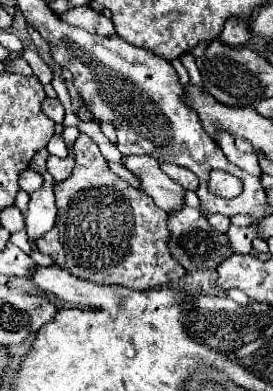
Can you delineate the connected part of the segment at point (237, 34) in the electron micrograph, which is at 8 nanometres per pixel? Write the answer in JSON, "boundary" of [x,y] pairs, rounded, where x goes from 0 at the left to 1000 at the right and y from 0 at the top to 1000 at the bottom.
{"boundary":[[[839,46],[817,66],[817,82],[802,87],[802,102],[832,118],[890,118],[919,87],[905,87],[905,56],[883,56],[868,46]]]}

